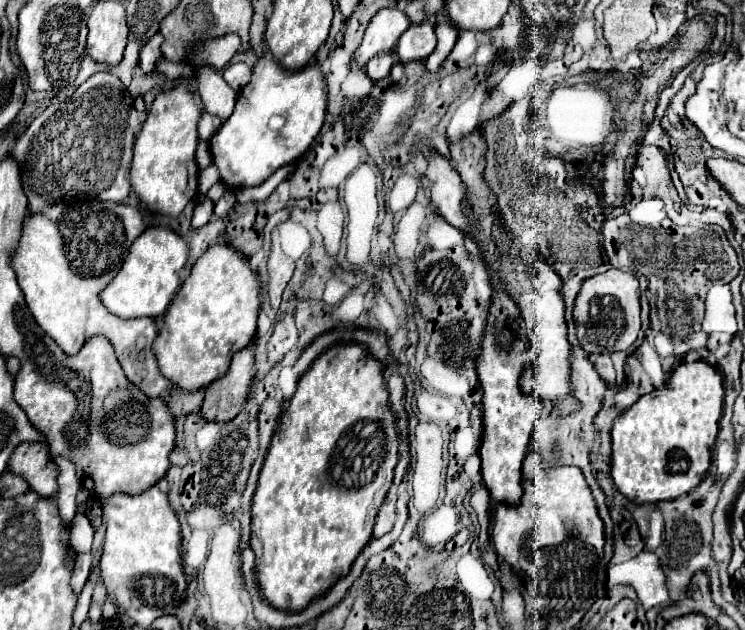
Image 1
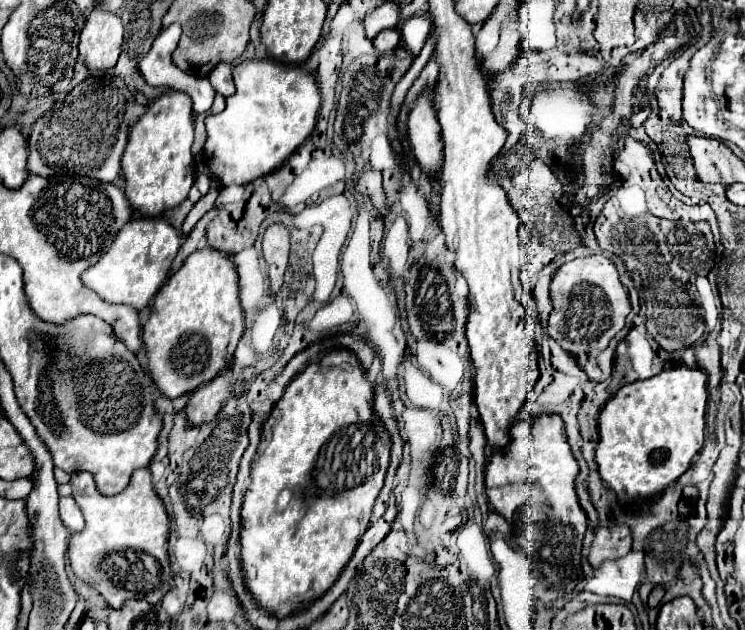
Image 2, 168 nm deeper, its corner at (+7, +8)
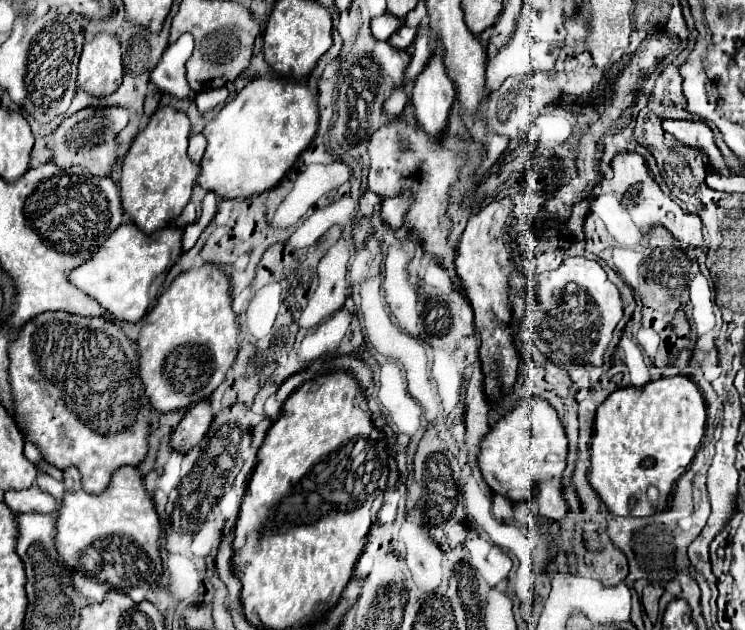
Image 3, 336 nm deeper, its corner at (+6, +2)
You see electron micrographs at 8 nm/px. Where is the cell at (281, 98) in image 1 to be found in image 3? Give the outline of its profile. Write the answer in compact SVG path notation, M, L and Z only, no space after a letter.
M254 78L250 80L234 100L230 100L204 128L208 142L204 158L200 160L198 184L204 190L214 190L220 198L240 198L262 194L274 188L302 150L312 142L318 128L318 96L302 82L290 82L282 78Z

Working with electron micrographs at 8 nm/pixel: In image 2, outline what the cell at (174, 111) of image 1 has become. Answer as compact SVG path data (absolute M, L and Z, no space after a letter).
M167 92L147 106L147 112L131 128L121 168L125 176L125 196L133 210L143 216L159 216L165 210L179 206L193 182L195 164L191 154L193 144L193 108L191 98L181 92Z

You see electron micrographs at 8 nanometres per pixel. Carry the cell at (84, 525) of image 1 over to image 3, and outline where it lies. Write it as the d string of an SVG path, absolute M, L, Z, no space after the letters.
M36 486L28 488L28 490L6 490L4 502L16 514L22 514L22 512L46 514L46 512L58 512L60 510L60 502Z

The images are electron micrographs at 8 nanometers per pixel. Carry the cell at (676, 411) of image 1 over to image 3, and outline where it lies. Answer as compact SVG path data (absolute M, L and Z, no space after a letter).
M672 376L652 380L642 388L620 388L612 392L596 410L594 436L590 444L590 484L616 516L646 516L654 512L646 502L646 488L654 484L660 490L660 504L666 504L674 482L692 462L706 428L706 402L700 388L688 376Z

